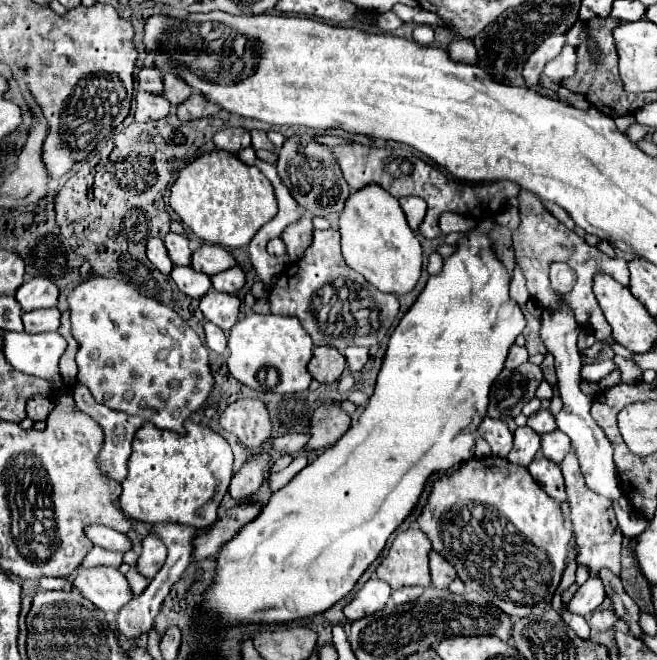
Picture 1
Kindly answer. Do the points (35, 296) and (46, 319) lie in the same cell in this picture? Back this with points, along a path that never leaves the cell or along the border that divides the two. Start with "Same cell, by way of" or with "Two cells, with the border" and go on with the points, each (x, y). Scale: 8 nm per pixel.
Two cells, with the border (22, 313), (32, 312), (33, 310), (57, 307)

